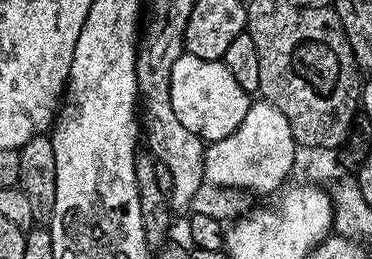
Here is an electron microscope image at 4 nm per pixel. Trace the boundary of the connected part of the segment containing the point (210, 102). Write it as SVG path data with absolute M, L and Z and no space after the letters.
M186 52L175 59L175 67L171 67L171 107L175 107L179 123L202 141L212 143L227 139L227 135L243 123L243 115L247 115L250 104L251 94L239 87L224 60L208 61Z

